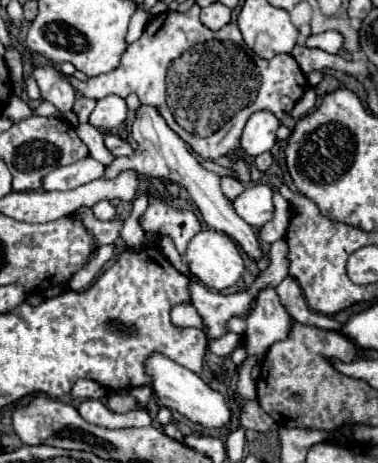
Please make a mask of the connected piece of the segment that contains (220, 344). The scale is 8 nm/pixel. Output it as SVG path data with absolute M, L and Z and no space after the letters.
M228 333L228 335L224 335L224 337L216 339L216 341L210 341L208 347L210 347L210 351L214 355L226 359L226 357L230 357L236 351L238 345L240 345L240 337L236 333Z

